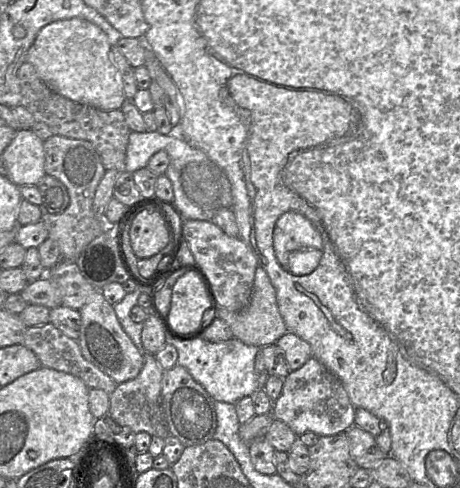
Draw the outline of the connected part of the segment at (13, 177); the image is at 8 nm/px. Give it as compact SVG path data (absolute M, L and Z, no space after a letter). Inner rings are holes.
M31 129L18 130L2 153L8 178L18 187L37 186L45 176L43 144Z

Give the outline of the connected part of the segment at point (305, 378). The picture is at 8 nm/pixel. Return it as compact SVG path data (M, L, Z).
M311 357L302 367L284 378L282 392L273 403L272 414L298 436L313 432L320 437L345 433L354 426L355 411L356 407L341 381L319 360Z

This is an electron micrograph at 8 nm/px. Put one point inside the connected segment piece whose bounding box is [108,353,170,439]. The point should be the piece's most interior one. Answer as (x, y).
(137, 403)

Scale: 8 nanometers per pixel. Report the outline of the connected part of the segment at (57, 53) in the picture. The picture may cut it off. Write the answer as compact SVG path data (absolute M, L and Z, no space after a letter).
M81 18L58 20L44 26L26 53L26 61L33 65L39 77L56 93L80 104L102 110L121 109L127 101L118 70L111 58L109 39L96 24Z

